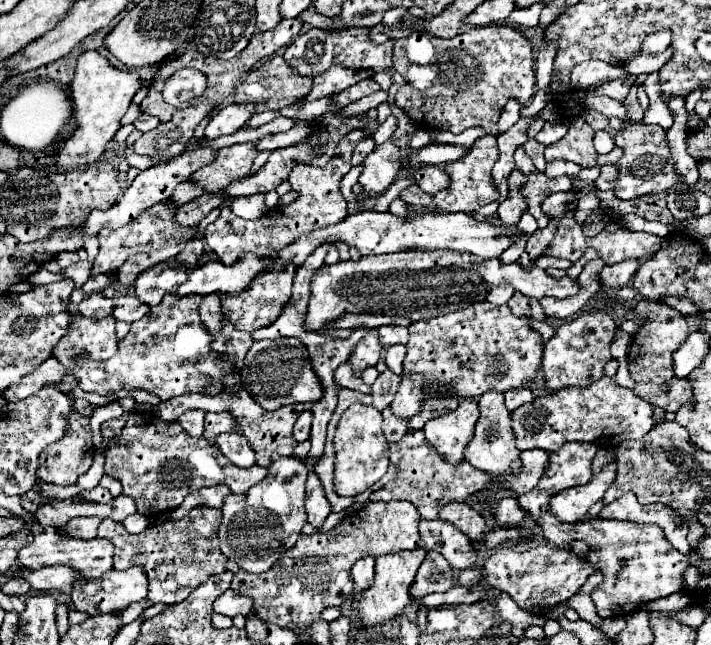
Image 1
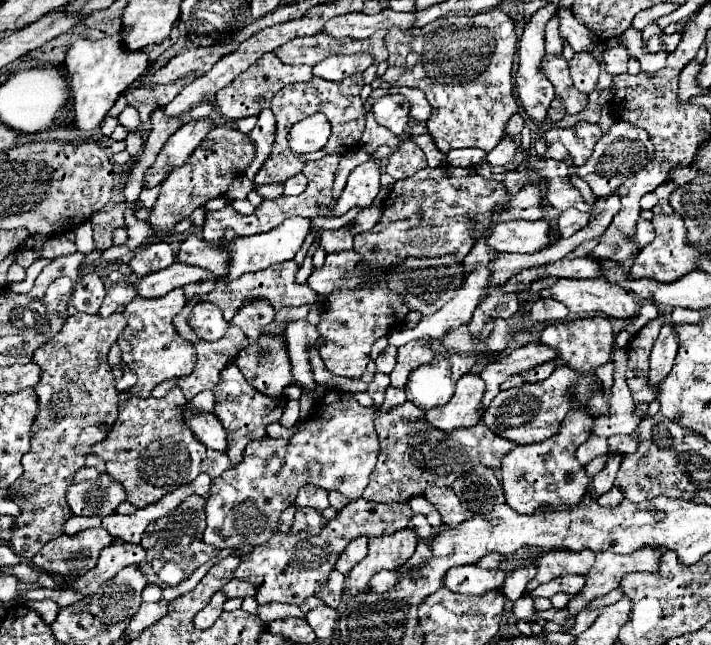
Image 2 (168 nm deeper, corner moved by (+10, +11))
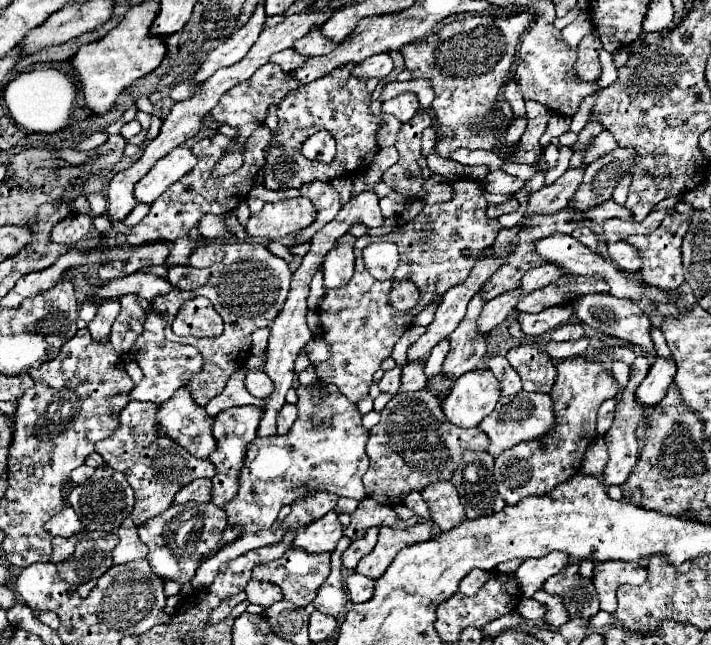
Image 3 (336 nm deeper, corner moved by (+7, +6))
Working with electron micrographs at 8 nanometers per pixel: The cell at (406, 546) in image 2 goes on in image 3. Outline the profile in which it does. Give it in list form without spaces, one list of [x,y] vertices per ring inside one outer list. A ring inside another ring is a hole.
[[[429,521],[415,523],[415,525],[407,527],[407,529],[389,529],[389,527],[383,527],[379,531],[377,545],[373,547],[373,551],[369,555],[365,555],[359,561],[355,571],[359,575],[367,575],[371,579],[381,577],[401,549],[411,547],[415,543],[429,541],[431,539],[431,529],[433,527],[431,527]]]

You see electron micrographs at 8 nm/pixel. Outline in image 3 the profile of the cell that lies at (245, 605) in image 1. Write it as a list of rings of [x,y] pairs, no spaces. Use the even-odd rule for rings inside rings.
[[[251,579],[245,587],[245,593],[247,593],[249,603],[261,605],[261,607],[271,607],[273,603],[283,599],[281,589],[277,589],[277,585],[273,587],[273,583],[267,583],[267,581],[253,581]]]

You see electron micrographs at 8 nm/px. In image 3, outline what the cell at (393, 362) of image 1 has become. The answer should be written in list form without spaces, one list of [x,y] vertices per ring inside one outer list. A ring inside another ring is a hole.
[[[395,365],[393,369],[385,371],[383,379],[379,381],[379,389],[395,395],[395,393],[397,393],[397,389],[399,389],[399,385],[401,385],[401,367],[399,367],[399,365]]]

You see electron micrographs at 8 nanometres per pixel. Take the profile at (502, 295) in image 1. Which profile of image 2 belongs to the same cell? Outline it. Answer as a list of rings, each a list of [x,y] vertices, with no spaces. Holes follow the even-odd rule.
[[[488,266],[478,268],[472,276],[468,276],[468,280],[462,284],[456,296],[436,314],[424,316],[414,328],[405,328],[402,325],[392,329],[387,336],[389,345],[400,347],[409,341],[427,336],[430,336],[430,340],[440,340],[444,334],[466,324],[478,306],[480,294],[488,284],[488,276]]]

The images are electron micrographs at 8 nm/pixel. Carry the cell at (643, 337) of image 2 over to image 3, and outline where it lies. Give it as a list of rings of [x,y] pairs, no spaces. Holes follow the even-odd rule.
[[[639,355],[633,365],[631,365],[631,377],[629,377],[629,385],[625,387],[625,393],[621,395],[621,401],[617,403],[617,411],[615,411],[615,419],[611,429],[605,433],[605,443],[609,447],[609,461],[607,467],[603,469],[603,485],[611,487],[611,485],[623,485],[631,473],[631,469],[637,463],[637,455],[639,455],[639,445],[637,445],[637,437],[635,437],[635,429],[643,423],[645,415],[647,415],[647,407],[637,403],[635,399],[635,389],[639,387],[639,383],[645,379],[645,373],[649,371],[651,359],[647,355]]]

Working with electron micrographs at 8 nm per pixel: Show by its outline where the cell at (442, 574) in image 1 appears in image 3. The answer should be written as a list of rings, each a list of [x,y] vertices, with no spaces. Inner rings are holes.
[[[351,573],[347,577],[347,591],[349,591],[349,599],[353,603],[363,603],[369,601],[373,597],[373,589],[375,589],[375,579],[363,577],[359,573]]]

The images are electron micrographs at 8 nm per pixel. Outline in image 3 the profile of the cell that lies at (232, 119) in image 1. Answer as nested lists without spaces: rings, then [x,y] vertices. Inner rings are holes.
[[[179,145],[169,155],[161,157],[153,169],[135,185],[135,199],[143,203],[153,203],[169,185],[189,173],[197,163],[197,155],[187,147]]]

